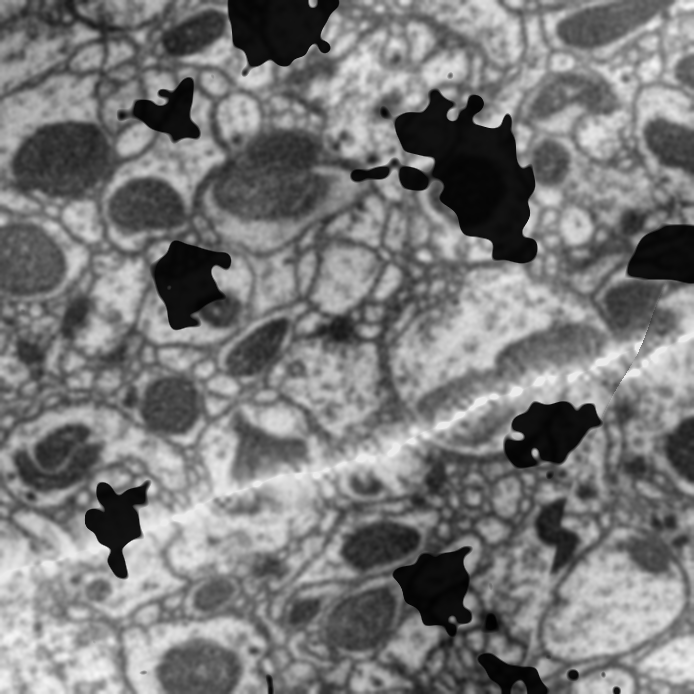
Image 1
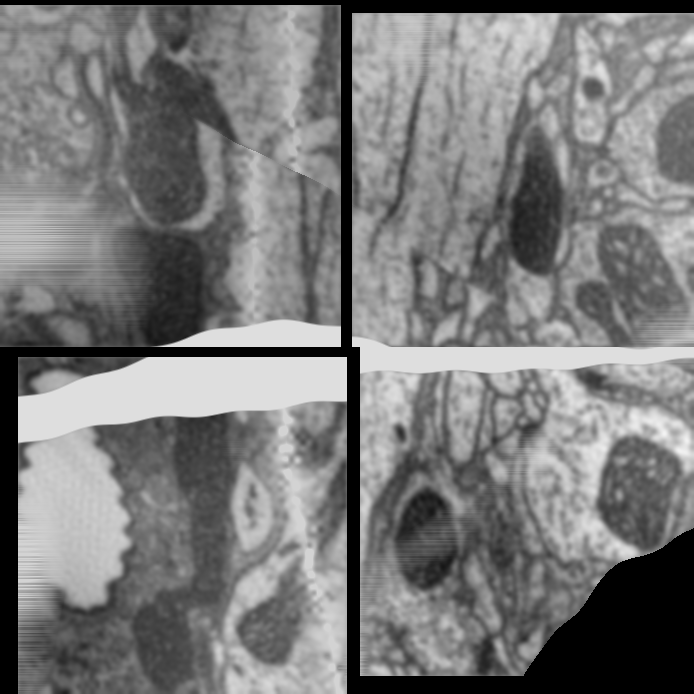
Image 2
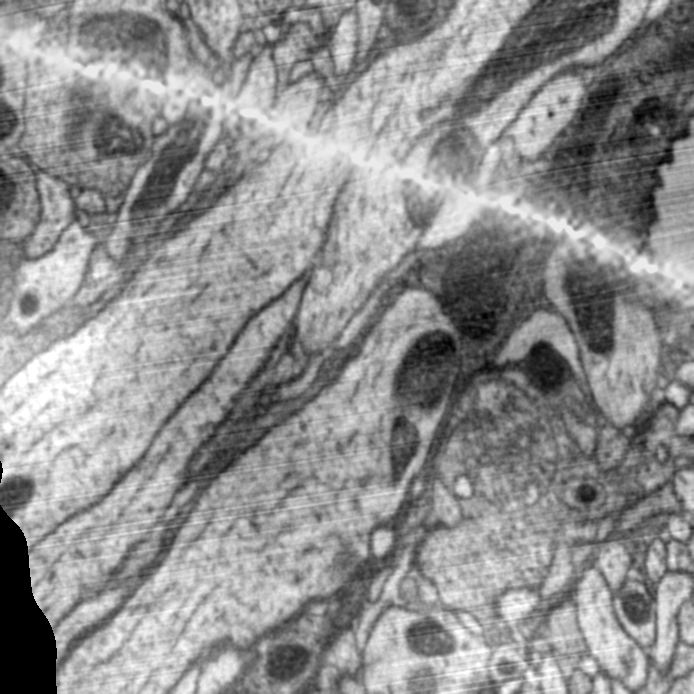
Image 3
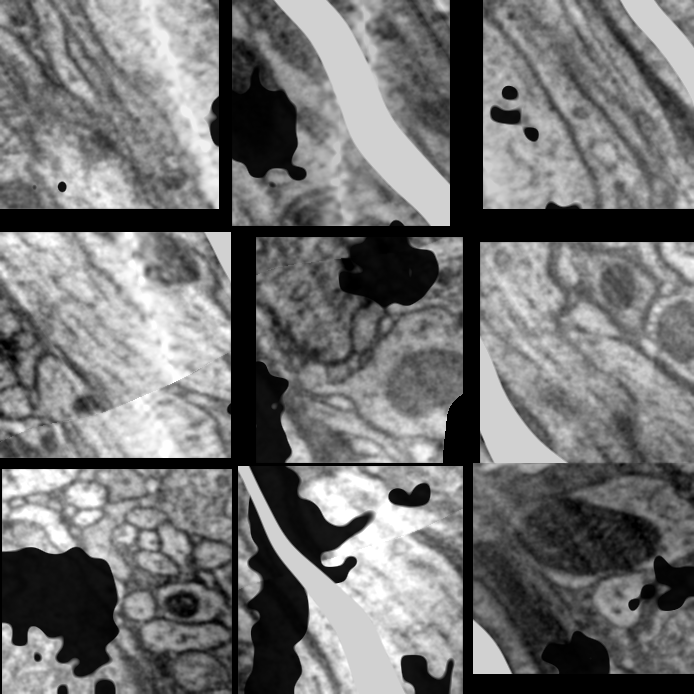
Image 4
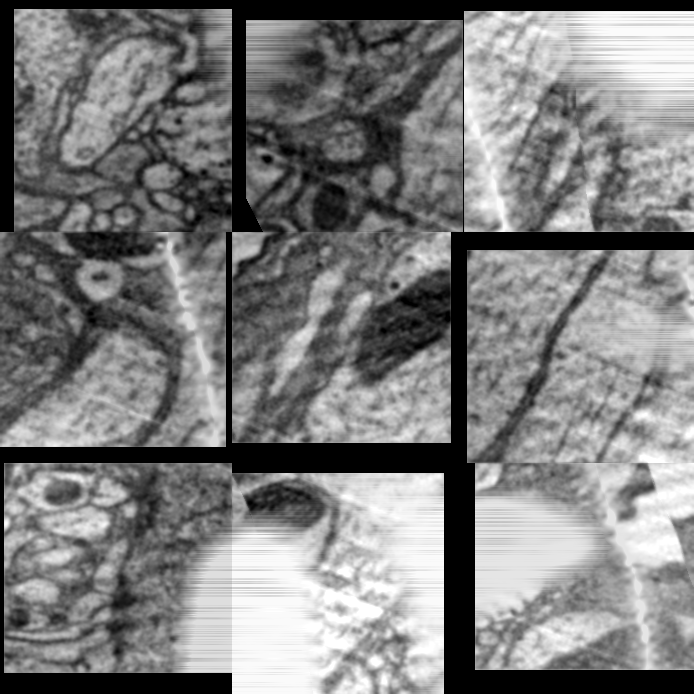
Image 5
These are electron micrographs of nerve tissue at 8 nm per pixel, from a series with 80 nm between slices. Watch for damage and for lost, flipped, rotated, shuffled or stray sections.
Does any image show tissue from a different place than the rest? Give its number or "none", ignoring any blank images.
1

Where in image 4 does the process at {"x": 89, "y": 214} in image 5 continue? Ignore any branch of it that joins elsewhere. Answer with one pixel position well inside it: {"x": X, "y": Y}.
{"x": 177, "y": 546}

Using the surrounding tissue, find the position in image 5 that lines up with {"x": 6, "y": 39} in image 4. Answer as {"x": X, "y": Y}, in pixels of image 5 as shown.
{"x": 594, "y": 104}

